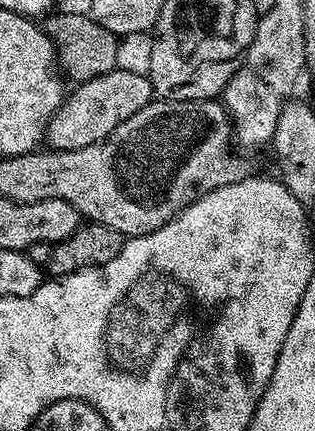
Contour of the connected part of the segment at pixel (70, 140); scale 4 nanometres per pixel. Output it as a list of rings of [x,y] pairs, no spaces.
[[[115,67],[112,72],[77,83],[76,89],[65,95],[64,101],[56,107],[55,114],[46,125],[46,144],[49,149],[65,152],[82,150],[94,142],[104,140],[130,114],[138,114],[142,106],[151,104],[154,99],[152,81],[147,75],[134,74],[128,70]]]

